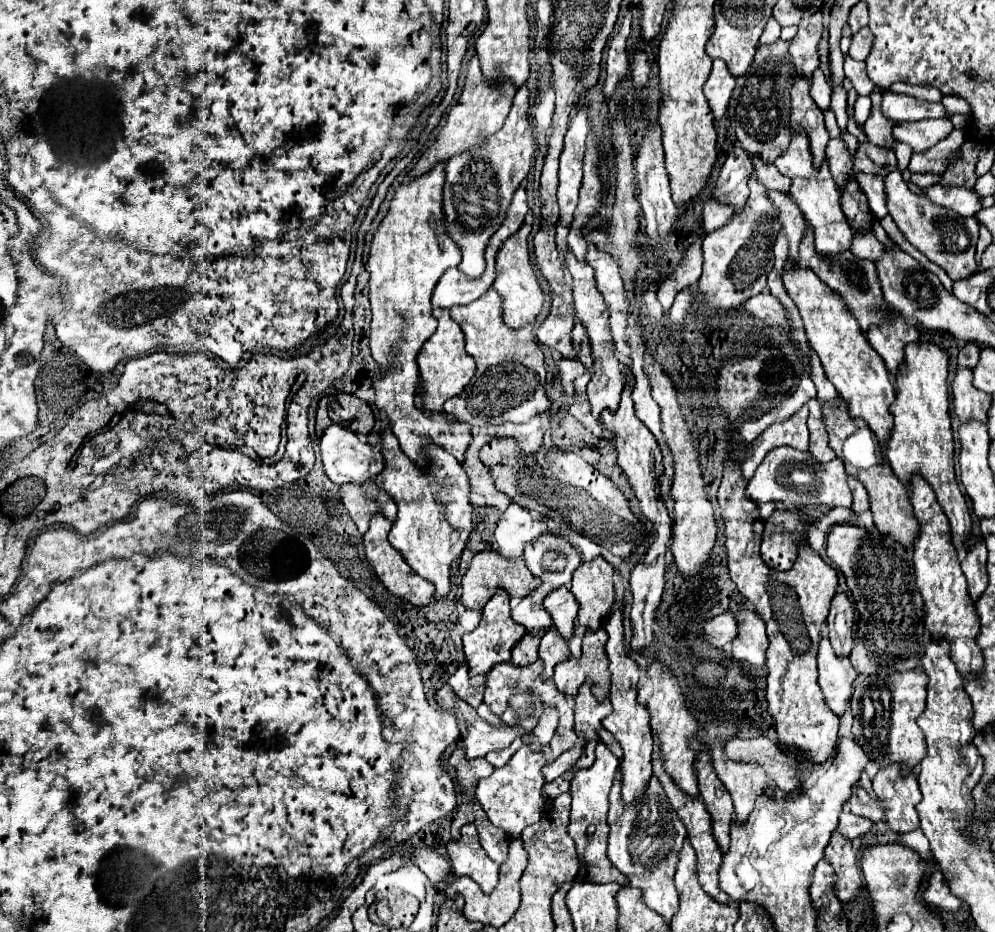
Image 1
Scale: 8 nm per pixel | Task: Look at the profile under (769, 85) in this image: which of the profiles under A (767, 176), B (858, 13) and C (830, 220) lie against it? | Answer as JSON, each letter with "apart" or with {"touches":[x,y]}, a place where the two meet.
{"A":{"touches":[760,158]},"B":"apart","C":{"touches":[787,146]}}

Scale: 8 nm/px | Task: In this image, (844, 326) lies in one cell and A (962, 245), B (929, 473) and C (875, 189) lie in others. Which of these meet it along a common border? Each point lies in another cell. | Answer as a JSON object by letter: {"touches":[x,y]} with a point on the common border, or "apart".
{"A":"apart","B":{"touches":[891,411]},"C":"apart"}

